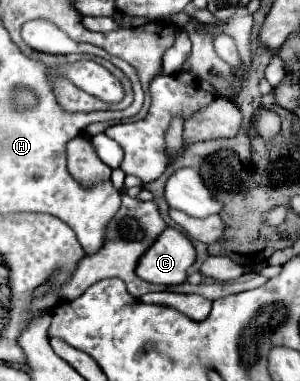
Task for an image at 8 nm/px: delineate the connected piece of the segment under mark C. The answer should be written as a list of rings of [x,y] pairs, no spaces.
[[[166,228],[138,260],[136,274],[154,284],[174,286],[186,280],[186,270],[194,264],[196,250],[178,230]]]

